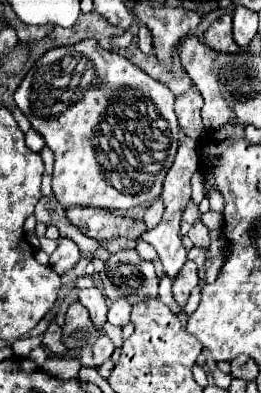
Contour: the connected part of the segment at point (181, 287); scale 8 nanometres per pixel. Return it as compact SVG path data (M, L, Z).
M186 262L184 268L180 270L180 274L174 278L174 284L172 284L172 292L174 292L174 300L178 302L180 308L184 308L184 304L188 302L190 298L190 292L198 286L200 278L196 274L196 264L194 262Z

